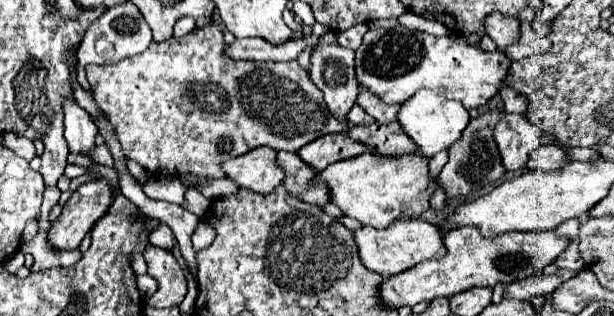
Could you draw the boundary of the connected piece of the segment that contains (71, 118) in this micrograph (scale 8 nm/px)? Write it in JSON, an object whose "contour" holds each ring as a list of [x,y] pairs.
{"contour":[[[64,102],[64,138],[72,154],[86,154],[96,148],[96,124],[92,116],[76,102]]]}

